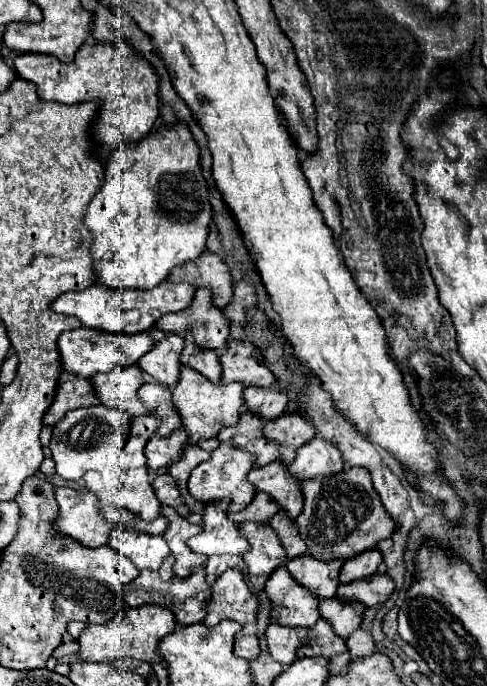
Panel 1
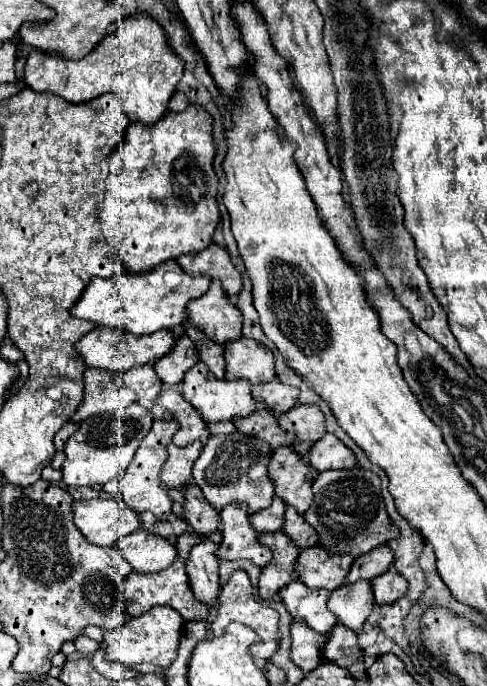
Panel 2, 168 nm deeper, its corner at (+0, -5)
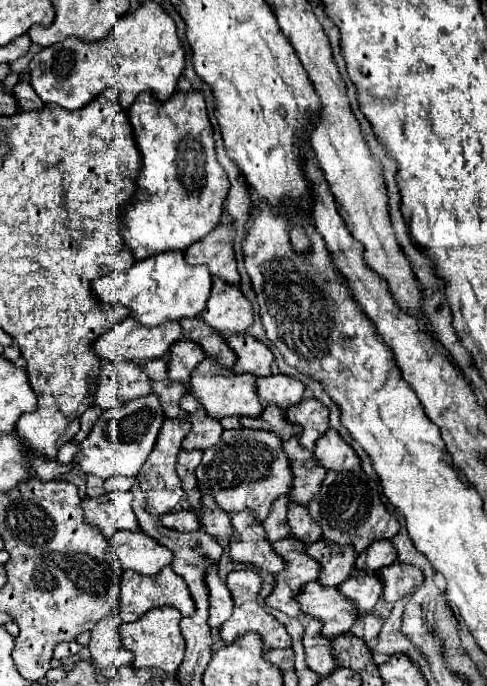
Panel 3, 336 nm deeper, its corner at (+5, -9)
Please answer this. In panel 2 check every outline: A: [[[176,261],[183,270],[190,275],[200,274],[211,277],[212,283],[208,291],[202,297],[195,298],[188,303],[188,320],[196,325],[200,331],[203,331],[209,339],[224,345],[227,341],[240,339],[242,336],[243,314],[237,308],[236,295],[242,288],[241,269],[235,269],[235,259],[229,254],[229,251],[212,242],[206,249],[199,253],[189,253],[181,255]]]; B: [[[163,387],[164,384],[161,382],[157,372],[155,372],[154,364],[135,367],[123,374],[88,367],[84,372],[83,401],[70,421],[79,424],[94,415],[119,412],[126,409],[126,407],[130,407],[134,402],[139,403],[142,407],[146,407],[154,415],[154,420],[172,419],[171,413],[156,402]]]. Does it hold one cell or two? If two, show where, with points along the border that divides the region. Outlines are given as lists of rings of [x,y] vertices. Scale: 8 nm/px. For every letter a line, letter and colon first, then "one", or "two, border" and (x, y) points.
A: two, border (212, 279), (217, 278), (222, 288), (234, 299)
B: two, border (120, 374), (117, 379), (136, 395), (136, 401)

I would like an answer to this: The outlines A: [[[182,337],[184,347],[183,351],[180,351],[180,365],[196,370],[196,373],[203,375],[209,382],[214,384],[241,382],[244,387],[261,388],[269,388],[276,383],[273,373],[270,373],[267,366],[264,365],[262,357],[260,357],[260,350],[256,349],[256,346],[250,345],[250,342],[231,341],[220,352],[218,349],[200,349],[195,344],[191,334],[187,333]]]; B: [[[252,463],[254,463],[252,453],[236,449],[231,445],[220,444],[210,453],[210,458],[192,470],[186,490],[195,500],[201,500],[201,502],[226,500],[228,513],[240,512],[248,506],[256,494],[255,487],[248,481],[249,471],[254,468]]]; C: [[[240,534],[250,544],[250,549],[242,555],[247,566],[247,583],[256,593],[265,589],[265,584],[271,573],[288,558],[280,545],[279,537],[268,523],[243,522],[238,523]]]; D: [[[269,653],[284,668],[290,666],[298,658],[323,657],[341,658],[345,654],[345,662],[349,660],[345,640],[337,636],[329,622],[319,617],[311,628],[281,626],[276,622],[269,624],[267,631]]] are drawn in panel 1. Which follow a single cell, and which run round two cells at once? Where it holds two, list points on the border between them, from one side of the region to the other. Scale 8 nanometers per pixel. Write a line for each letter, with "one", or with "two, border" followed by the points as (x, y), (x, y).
A: two, border (220, 352), (218, 358), (221, 367), (220, 382)
B: one
C: one
D: two, border (308, 629), (306, 640), (295, 651), (298, 657)

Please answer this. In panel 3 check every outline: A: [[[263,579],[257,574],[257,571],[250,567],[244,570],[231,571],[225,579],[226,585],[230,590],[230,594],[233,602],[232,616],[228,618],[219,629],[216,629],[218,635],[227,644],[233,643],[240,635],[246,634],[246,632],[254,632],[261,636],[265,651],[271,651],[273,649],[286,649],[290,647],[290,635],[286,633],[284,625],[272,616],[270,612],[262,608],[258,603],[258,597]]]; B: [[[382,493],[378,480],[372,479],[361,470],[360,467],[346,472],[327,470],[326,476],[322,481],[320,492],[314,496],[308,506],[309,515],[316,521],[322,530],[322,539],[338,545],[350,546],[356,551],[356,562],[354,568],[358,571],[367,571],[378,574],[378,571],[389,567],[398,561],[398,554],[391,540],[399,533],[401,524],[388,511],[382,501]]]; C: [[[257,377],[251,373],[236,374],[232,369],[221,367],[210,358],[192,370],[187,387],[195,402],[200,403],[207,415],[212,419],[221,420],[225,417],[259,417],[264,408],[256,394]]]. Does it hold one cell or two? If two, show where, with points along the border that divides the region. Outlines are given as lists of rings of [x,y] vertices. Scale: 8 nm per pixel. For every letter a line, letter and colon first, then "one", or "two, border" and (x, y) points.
A: one
B: two, border (390, 540), (381, 539), (374, 541), (357, 554)
C: one

